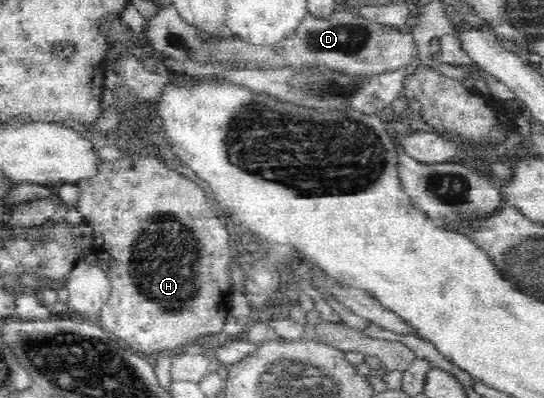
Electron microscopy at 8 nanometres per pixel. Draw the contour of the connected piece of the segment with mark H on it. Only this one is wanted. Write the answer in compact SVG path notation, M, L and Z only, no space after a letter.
M131 152L121 156L115 162L103 161L97 176L93 176L89 180L78 181L76 184L81 192L75 208L93 229L94 241L92 242L92 250L109 264L107 276L111 280L112 290L110 291L107 304L99 312L99 326L103 330L110 332L124 346L142 354L151 354L154 351L163 350L173 351L192 341L210 341L218 333L223 332L222 328L230 312L230 300L233 294L230 266L236 260L231 258L232 253L229 252L229 240L231 238L229 230L225 226L228 220L227 218L225 218L224 222L219 220L219 212L221 210L216 210L207 203L207 196L204 190L193 180L189 180L189 178L186 178L182 174L170 170L163 161L154 156L136 156Z

